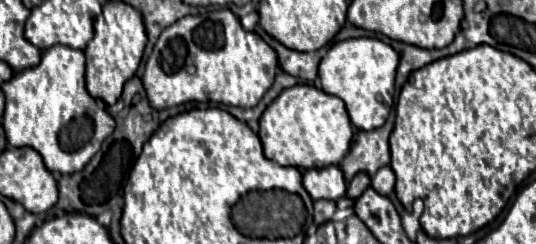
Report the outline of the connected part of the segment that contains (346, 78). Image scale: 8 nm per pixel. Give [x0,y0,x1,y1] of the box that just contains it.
[319,38,399,130]

